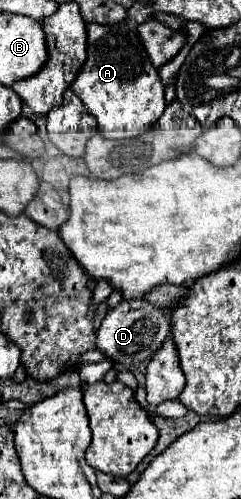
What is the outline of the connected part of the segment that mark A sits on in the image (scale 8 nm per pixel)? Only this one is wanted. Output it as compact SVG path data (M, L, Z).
M136 23L88 25L88 59L72 83L72 91L82 99L106 139L130 139L148 131L164 113L164 85L158 71L146 59L146 51L136 35Z

